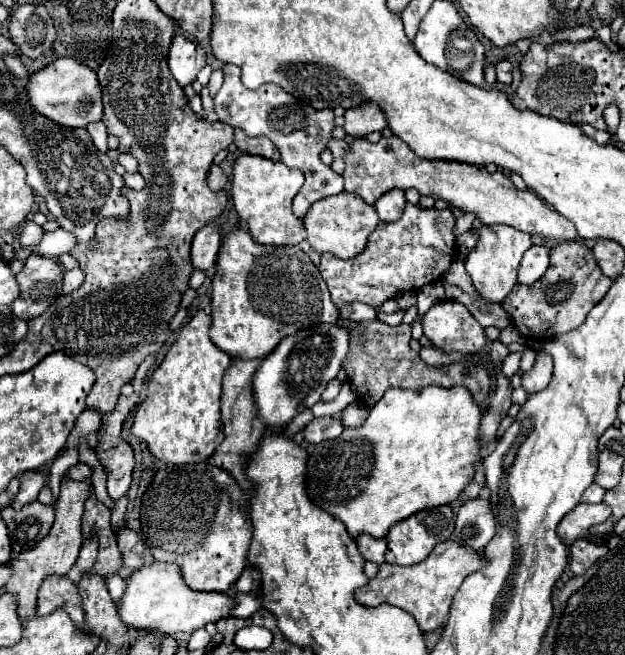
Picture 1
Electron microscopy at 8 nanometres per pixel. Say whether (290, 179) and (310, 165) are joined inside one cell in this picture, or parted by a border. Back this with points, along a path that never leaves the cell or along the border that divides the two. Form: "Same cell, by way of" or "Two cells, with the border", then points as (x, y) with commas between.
Two cells, with the border (281, 161), (288, 168), (298, 169), (304, 173), (304, 185), (293, 201), (294, 216), (303, 221)

